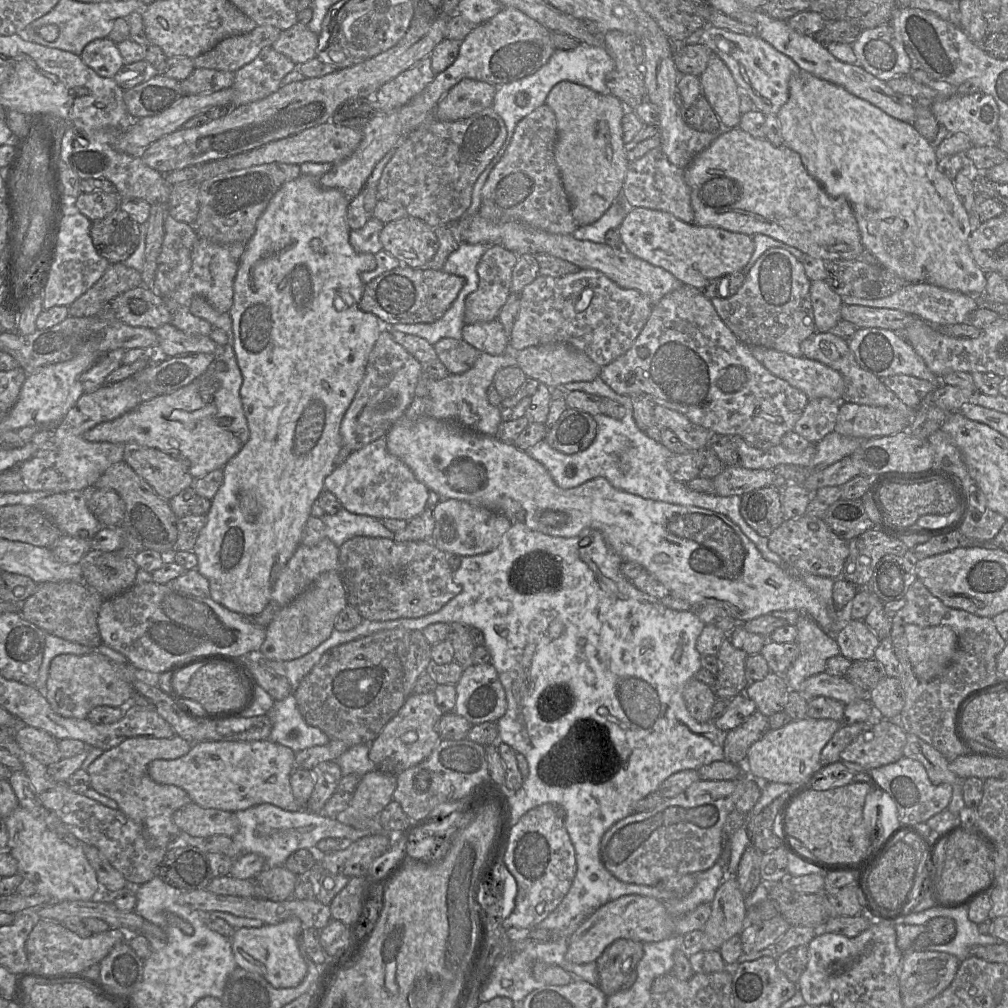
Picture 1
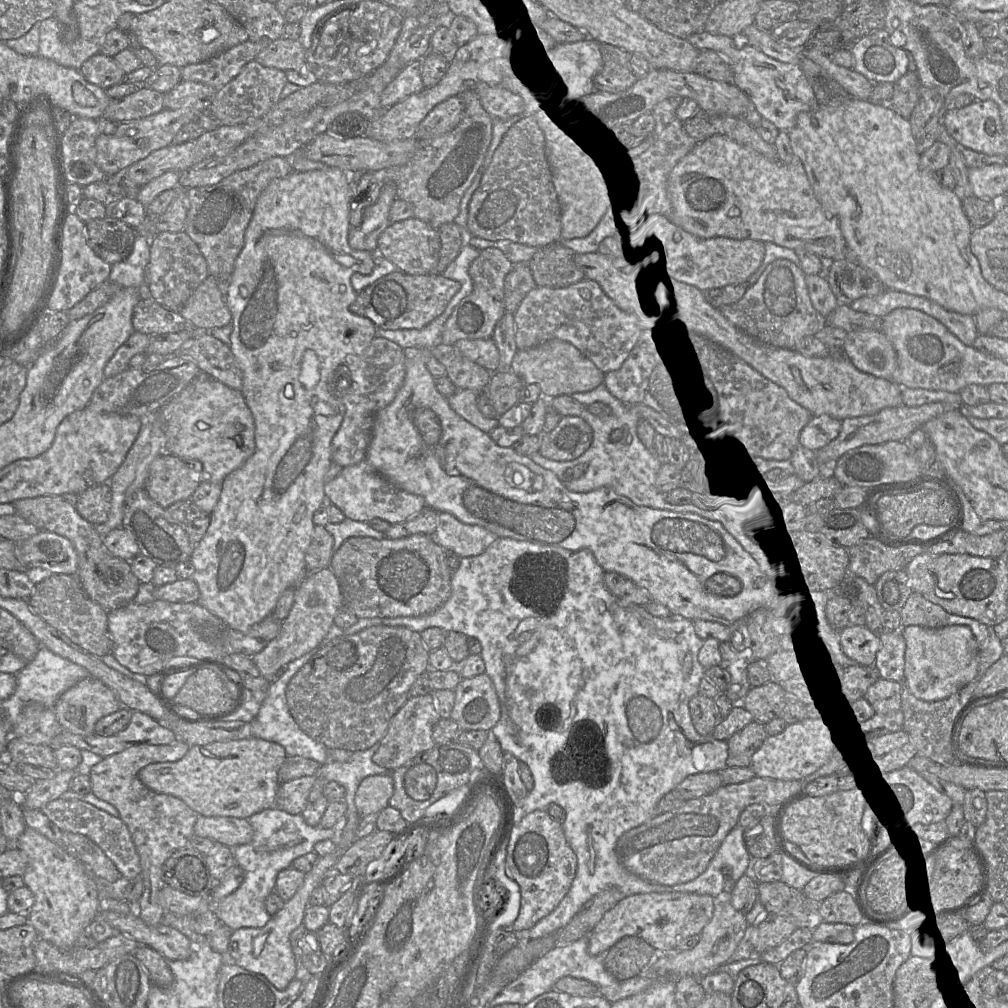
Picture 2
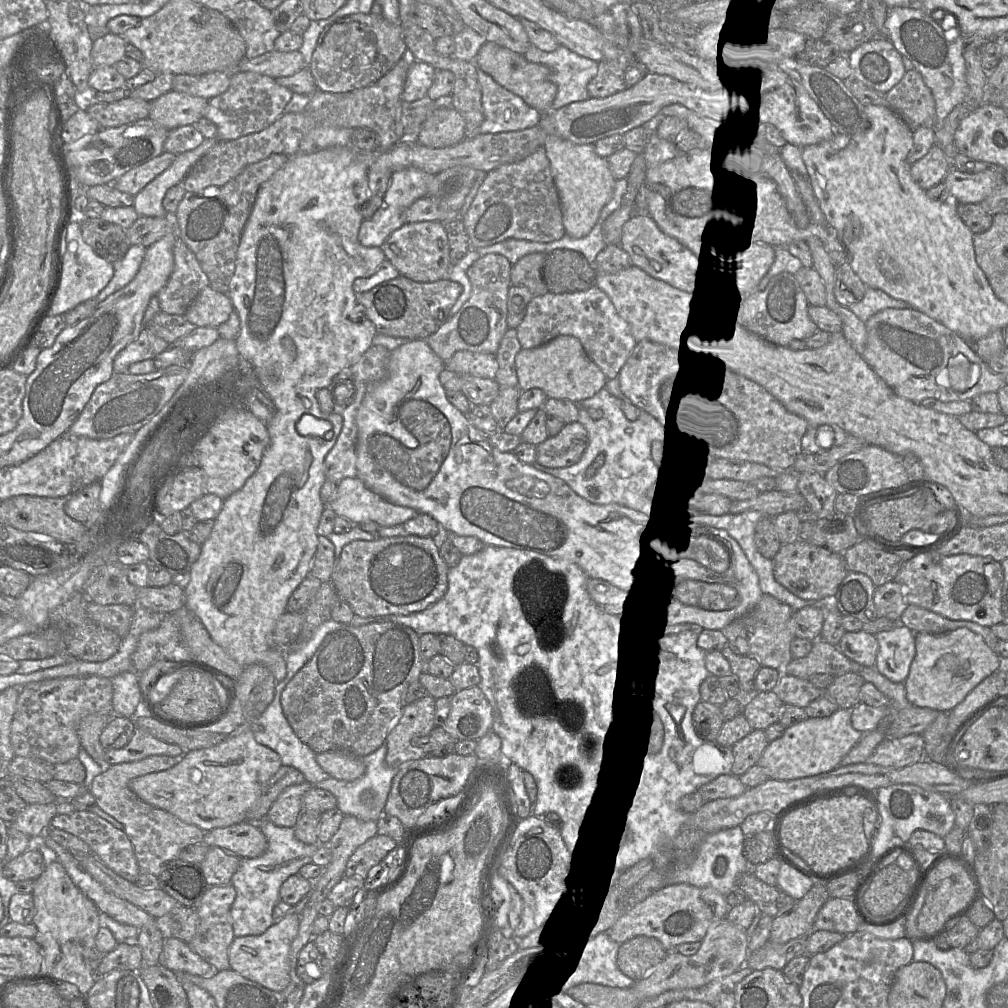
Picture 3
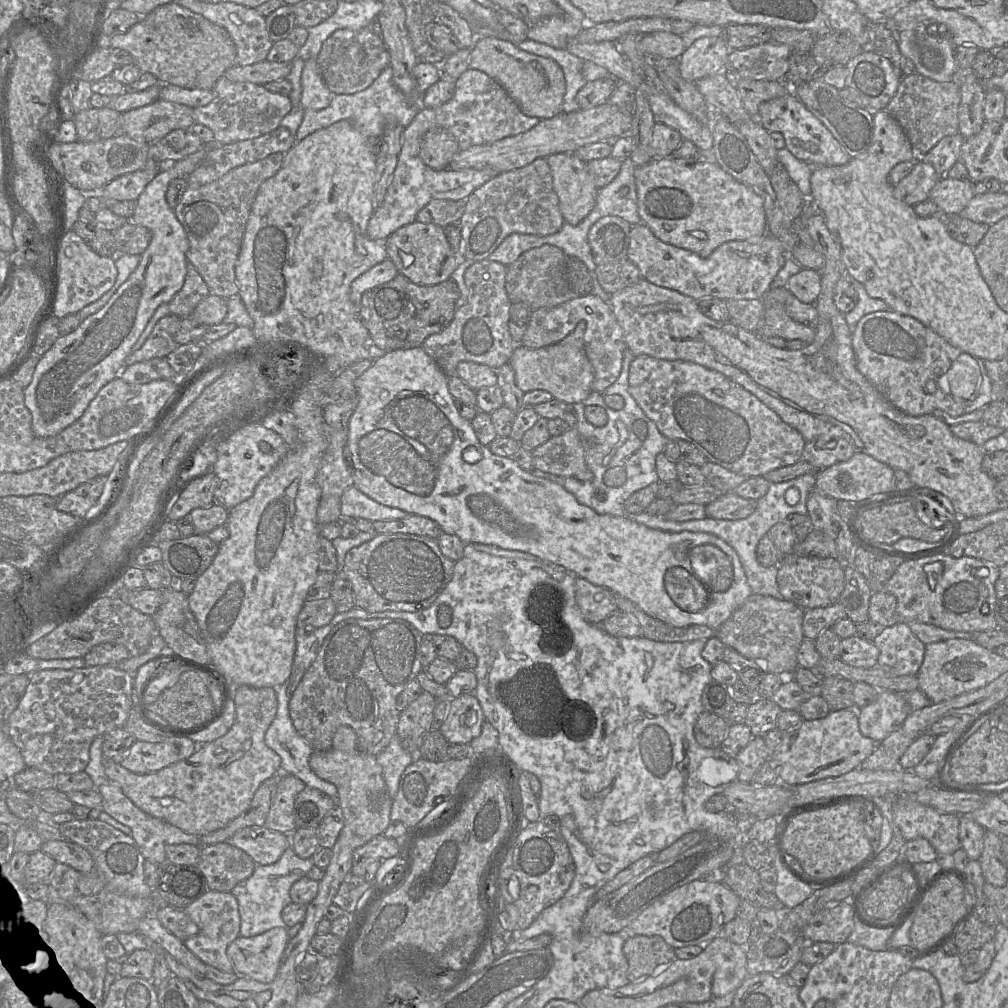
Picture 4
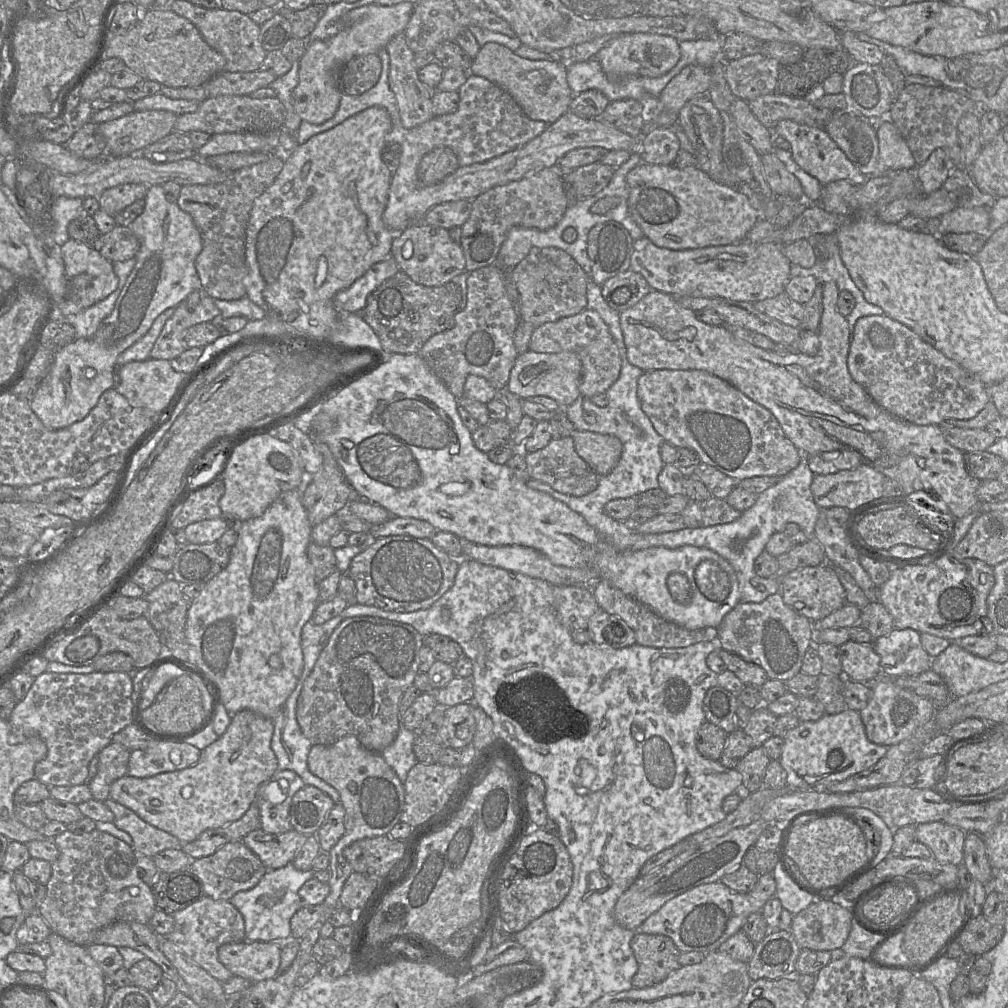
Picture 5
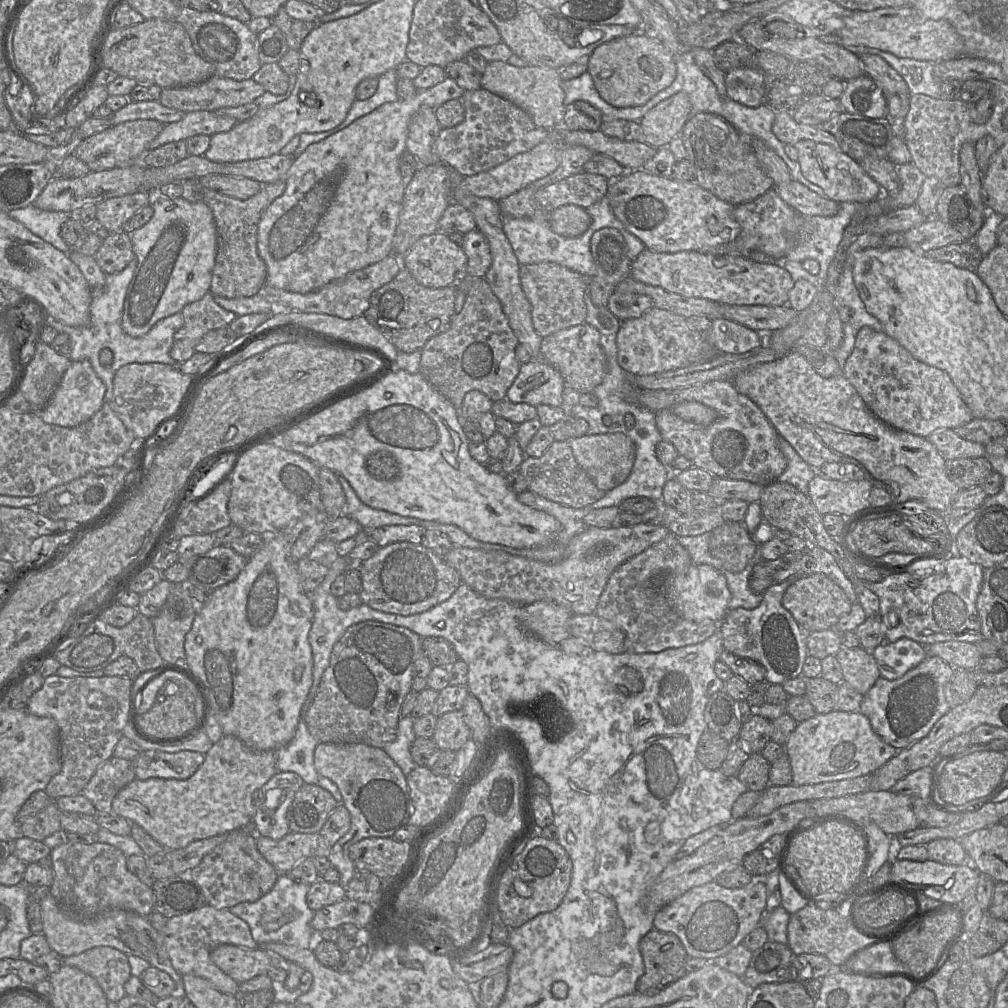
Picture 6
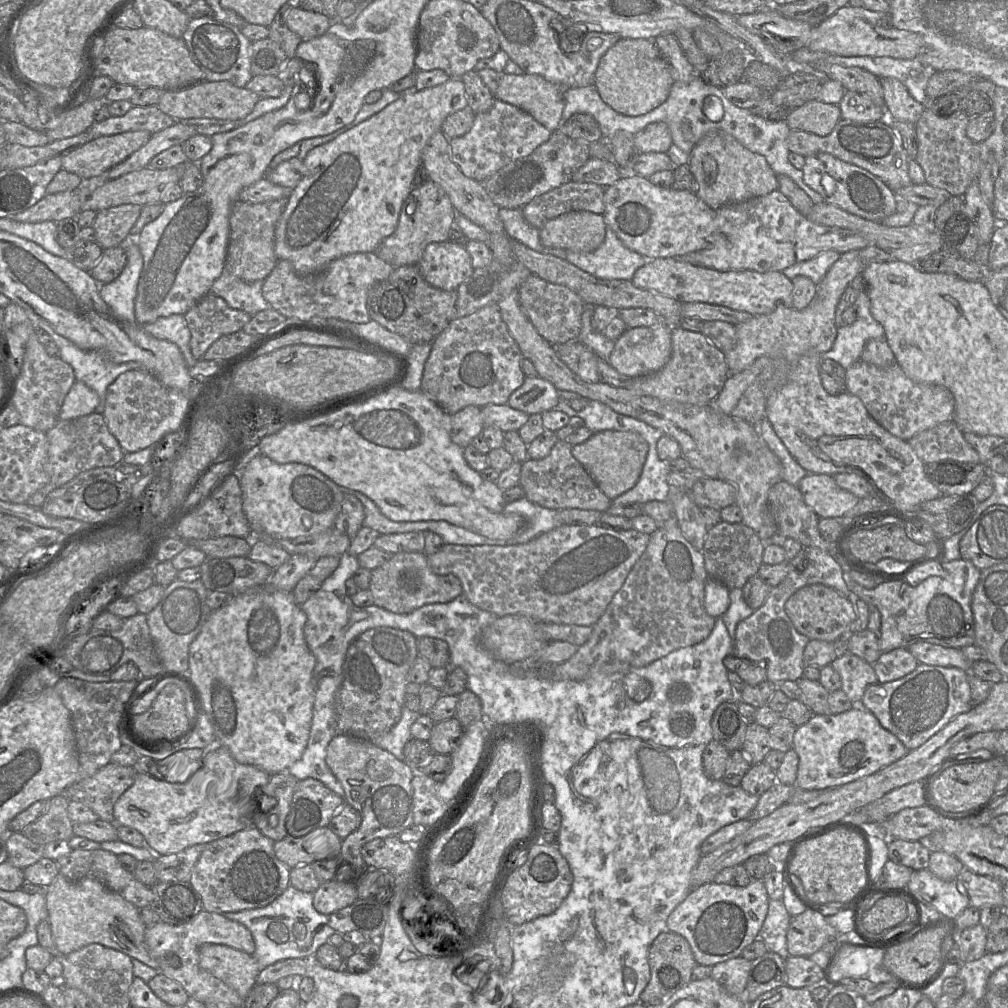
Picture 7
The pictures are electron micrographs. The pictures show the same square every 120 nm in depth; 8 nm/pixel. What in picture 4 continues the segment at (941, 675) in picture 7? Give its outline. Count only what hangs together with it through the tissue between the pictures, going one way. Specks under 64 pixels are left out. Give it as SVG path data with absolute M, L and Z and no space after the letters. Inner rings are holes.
M879 691L874 702L855 710L861 734L876 742L896 731L911 712L904 694L893 691Z

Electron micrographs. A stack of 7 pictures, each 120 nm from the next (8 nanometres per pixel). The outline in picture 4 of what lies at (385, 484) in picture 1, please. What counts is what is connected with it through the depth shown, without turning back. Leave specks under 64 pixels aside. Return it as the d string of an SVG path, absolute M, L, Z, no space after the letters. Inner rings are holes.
M354 485L344 491L340 500L341 517L345 519L366 519L371 522L377 522L399 520L413 515L401 509L376 502Z

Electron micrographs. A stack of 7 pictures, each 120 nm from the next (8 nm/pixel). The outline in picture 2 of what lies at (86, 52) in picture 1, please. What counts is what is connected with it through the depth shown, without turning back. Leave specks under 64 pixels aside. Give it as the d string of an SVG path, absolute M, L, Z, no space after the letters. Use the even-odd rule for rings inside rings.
M100 52L87 59L80 72L88 82L102 89L121 83L125 75L113 57Z

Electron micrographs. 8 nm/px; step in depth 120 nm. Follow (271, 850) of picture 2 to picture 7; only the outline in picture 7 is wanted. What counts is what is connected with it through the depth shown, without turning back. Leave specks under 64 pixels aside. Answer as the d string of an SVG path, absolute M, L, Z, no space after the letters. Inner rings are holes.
M291 885L265 907L223 915L241 923L251 932L255 943L253 956L260 970L285 959L313 957L318 948L327 943L328 938L336 932L328 924L329 915L318 913L314 909L313 893L302 892Z

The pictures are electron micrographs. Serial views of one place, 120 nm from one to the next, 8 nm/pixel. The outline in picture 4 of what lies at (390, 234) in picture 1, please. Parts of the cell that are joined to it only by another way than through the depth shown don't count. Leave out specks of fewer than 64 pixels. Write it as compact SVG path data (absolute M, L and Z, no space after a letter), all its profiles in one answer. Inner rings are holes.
M414 222L402 226L385 240L387 258L391 260L399 274L420 285L436 285L450 279L460 263L447 241L444 228L432 223Z

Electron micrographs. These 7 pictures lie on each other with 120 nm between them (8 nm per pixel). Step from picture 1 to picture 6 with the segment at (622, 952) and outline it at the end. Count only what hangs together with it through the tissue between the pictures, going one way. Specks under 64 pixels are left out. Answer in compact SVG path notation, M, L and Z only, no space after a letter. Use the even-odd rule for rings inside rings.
M652 929L641 938L639 948L643 958L644 973L637 981L637 993L657 993L687 973L685 962L688 955L677 936Z

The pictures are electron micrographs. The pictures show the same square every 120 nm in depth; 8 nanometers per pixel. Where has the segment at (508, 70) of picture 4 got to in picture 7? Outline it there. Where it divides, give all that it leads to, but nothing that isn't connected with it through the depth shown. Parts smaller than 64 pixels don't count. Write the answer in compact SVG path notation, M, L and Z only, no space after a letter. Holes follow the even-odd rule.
M502 73L494 97L529 113L537 122L551 132L559 128L564 109L564 95L559 92L558 85L546 80L540 75Z

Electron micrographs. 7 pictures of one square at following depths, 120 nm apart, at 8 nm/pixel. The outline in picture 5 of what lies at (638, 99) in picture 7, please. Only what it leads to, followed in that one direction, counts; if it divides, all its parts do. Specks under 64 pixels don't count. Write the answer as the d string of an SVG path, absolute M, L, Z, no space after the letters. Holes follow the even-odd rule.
M624 33L603 46L595 58L611 81L621 81L628 76L660 77L679 61L679 41L671 36L650 33Z

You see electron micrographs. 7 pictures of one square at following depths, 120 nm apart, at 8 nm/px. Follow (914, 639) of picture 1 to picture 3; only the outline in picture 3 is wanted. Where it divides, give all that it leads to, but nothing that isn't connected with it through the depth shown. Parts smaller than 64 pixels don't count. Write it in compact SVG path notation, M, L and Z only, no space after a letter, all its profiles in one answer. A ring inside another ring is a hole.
M968 628L943 634L915 633L916 654L904 682L908 701L915 706L950 711L987 676L1004 667L1004 660Z

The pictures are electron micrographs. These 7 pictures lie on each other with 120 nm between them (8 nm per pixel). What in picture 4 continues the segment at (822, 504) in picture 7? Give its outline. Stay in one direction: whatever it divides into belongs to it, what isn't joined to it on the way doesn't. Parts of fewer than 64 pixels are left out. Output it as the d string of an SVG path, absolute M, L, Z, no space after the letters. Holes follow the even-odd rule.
M855 452L847 461L836 463L816 472L815 489L835 500L856 503L884 493L894 487L894 469L863 452Z

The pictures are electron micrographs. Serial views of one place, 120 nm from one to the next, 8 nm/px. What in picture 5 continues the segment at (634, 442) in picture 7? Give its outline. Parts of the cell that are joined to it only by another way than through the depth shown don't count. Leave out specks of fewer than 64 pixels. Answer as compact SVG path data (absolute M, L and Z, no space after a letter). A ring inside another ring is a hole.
M574 429L571 437L577 454L599 476L611 473L620 460L623 445L615 436Z

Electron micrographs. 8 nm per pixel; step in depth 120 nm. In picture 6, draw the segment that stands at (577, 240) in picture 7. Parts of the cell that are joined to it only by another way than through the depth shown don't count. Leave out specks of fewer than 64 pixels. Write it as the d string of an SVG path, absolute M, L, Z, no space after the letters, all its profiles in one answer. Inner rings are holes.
M564 205L549 213L553 232L566 238L584 234L590 227L592 218L587 211L577 205Z

